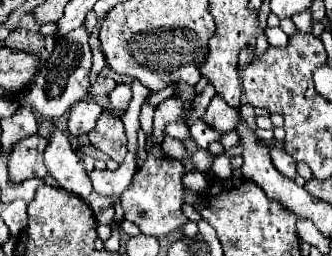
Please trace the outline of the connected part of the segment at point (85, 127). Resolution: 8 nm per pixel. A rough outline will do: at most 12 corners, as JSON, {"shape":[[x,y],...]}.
{"shape":[[93,99],[75,103],[67,121],[71,135],[87,135],[103,109]]}

